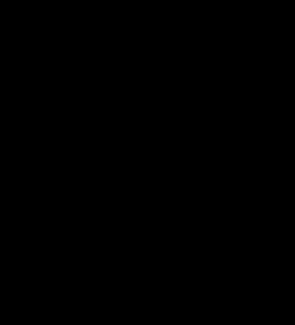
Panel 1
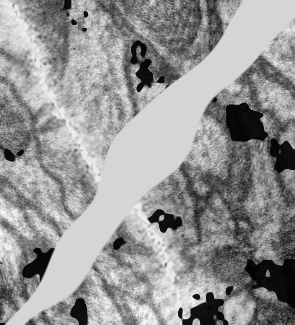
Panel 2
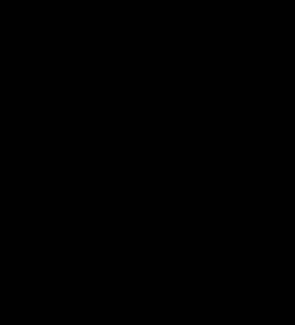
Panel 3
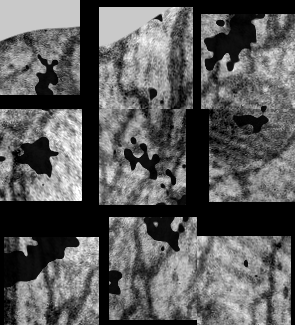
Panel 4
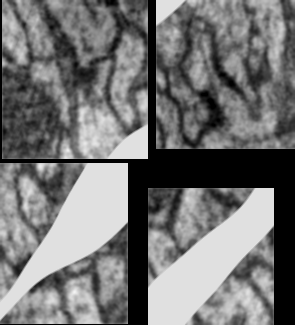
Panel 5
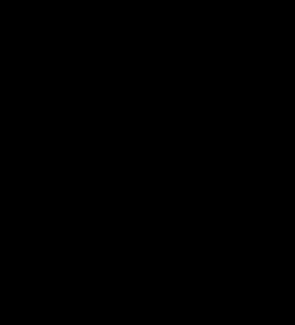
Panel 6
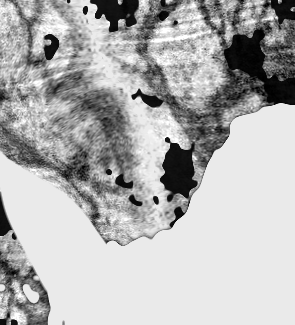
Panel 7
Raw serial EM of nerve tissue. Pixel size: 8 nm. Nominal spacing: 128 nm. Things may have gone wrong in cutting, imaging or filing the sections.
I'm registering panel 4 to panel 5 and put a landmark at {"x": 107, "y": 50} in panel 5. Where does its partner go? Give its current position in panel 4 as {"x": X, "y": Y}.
{"x": 145, "y": 47}

